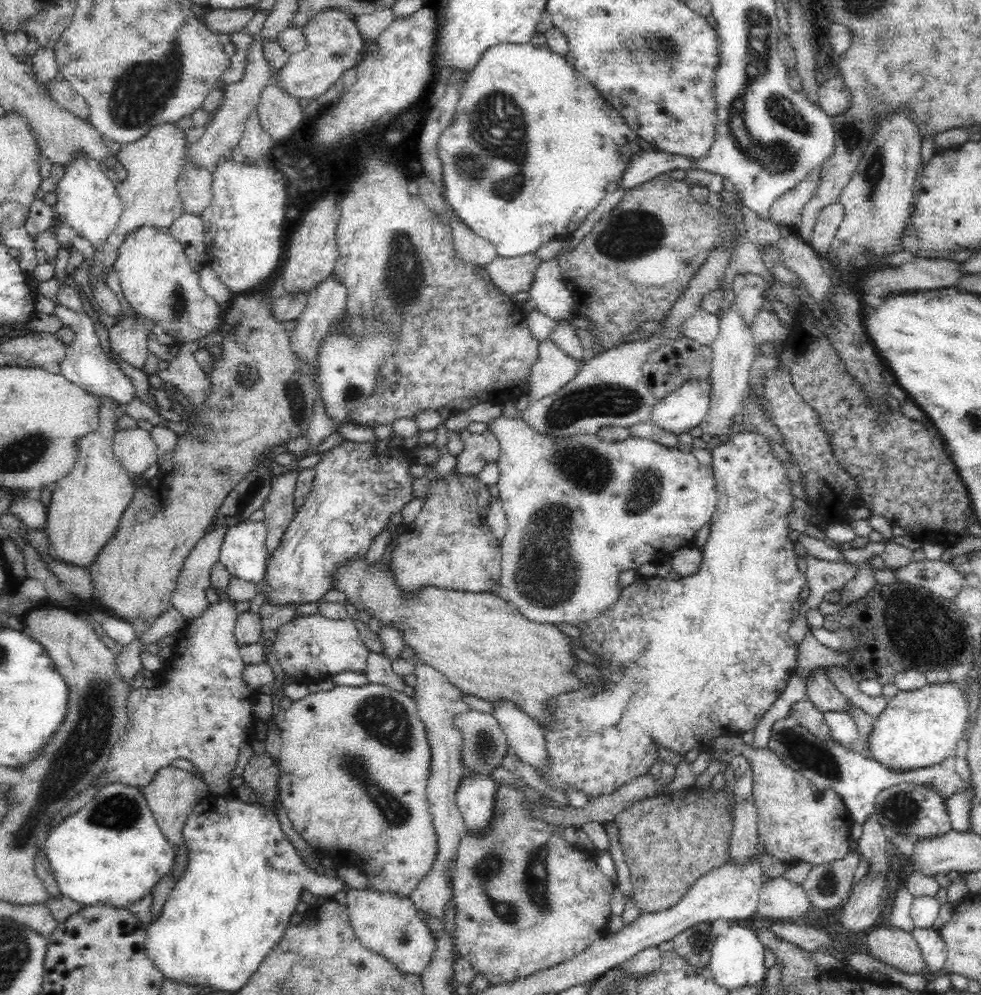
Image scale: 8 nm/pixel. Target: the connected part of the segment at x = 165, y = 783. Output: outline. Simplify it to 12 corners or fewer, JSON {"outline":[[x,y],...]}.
{"outline":[[170,765],[143,787],[162,835],[183,844],[186,817],[210,794],[200,777]]}

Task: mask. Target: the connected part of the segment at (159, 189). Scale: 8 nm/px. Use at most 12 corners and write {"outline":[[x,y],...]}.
{"outline":[[158,124],[121,145],[123,209],[95,252],[95,278],[126,236],[169,230],[183,213],[177,180],[188,162],[184,128]]}

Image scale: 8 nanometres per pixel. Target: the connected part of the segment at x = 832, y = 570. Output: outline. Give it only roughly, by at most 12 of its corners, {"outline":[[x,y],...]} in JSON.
{"outline":[[817,560],[805,574],[810,594],[801,610],[817,608],[826,593],[857,576],[857,565]]}

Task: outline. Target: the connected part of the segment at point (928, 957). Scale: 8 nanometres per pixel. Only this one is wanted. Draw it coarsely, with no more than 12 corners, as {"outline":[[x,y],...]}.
{"outline":[[937,930],[912,932],[931,971],[940,971],[947,958],[946,942]]}

